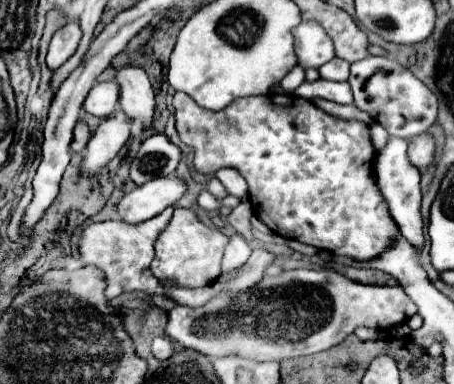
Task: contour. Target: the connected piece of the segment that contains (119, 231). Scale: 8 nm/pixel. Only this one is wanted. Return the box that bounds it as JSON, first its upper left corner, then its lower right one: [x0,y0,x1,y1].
[79,207,173,299]

